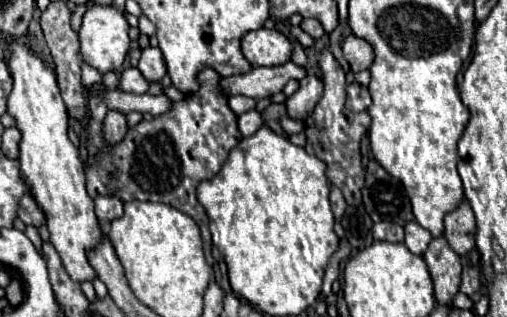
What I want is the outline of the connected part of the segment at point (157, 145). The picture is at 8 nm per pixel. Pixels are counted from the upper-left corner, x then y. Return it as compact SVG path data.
M205 69L199 73L199 91L187 95L185 101L173 103L173 109L165 115L157 115L153 119L141 121L133 129L127 131L125 139L119 145L105 147L101 137L103 117L107 113L107 105L103 101L105 85L95 83L89 87L89 167L85 171L87 177L87 193L95 199L97 195L115 195L123 201L161 201L167 203L185 215L193 217L193 221L201 229L203 248L207 262L215 265L212 255L213 243L209 231L209 219L205 209L195 197L195 189L203 179L211 179L219 173L221 165L227 161L229 151L239 143L241 133L237 127L237 115L227 105L227 95L219 89L219 75L213 69Z

